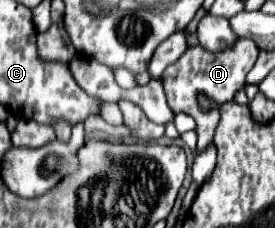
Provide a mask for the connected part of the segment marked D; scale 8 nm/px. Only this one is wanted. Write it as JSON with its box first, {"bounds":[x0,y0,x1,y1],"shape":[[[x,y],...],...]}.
{"bounds":[163,39,259,153],"shape":[[[241,39],[239,43],[235,43],[233,47],[221,51],[221,53],[211,53],[211,51],[205,51],[201,45],[197,45],[197,47],[189,47],[189,51],[177,63],[173,63],[165,69],[163,87],[165,87],[169,107],[173,111],[183,111],[195,119],[195,123],[197,123],[195,131],[201,141],[201,153],[213,143],[213,133],[215,133],[221,111],[217,107],[209,113],[201,113],[197,107],[197,91],[203,91],[217,105],[233,101],[235,93],[245,87],[245,77],[251,71],[251,67],[255,65],[257,53],[259,53],[257,45],[253,45],[253,41],[249,41],[249,39]]]}

